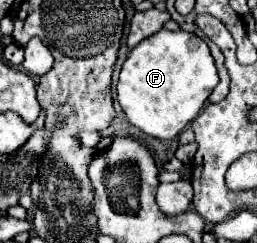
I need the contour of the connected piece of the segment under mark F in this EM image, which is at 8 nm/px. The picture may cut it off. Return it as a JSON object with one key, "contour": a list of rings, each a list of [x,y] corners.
{"contour":[[[160,29],[128,53],[116,91],[118,103],[134,127],[156,139],[174,139],[198,117],[216,83],[218,71],[214,59],[200,37]]]}

